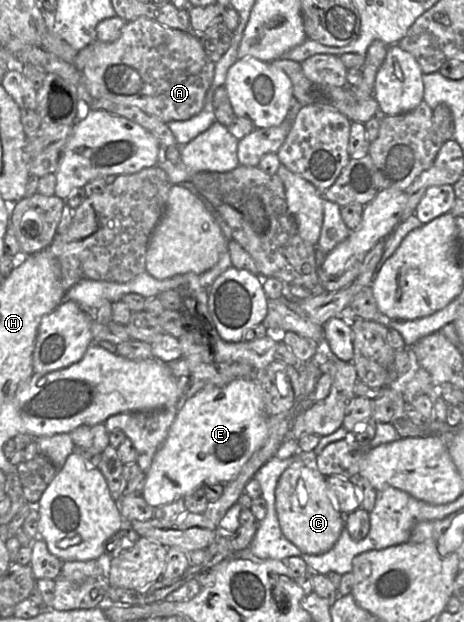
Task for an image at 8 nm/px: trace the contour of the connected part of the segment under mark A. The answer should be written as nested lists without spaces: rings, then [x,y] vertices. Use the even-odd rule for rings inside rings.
[[[147,17],[126,22],[115,41],[96,39],[89,43],[78,51],[74,65],[81,73],[91,97],[138,107],[164,123],[188,120],[202,110],[215,67],[194,32],[171,29]]]

